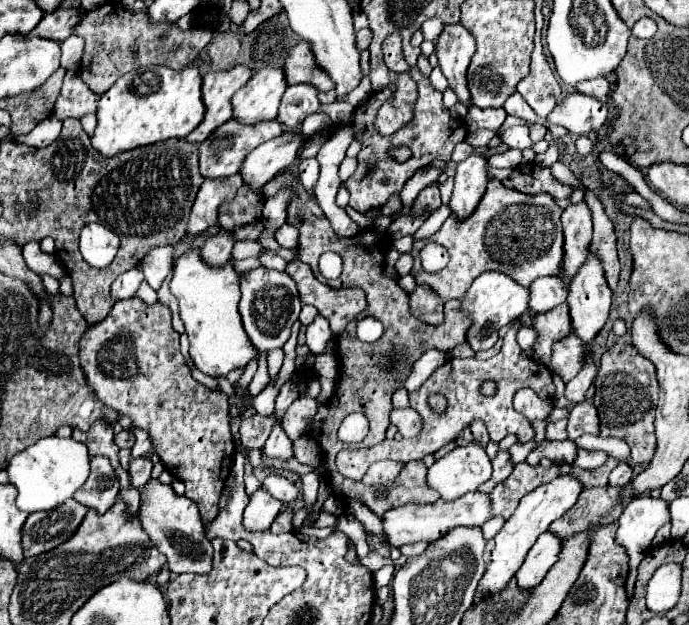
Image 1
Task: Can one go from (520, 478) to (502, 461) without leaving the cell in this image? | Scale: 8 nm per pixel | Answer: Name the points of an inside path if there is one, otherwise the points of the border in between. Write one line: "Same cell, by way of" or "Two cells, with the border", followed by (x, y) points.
Two cells, with the border (490, 494), (499, 483), (502, 483), (511, 475), (514, 464)

